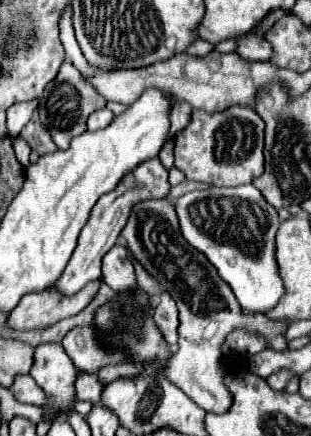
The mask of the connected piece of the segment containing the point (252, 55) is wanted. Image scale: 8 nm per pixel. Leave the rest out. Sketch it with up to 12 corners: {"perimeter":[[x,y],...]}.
{"perimeter":[[255,34],[241,36],[235,52],[249,62],[271,56],[269,42]]}

